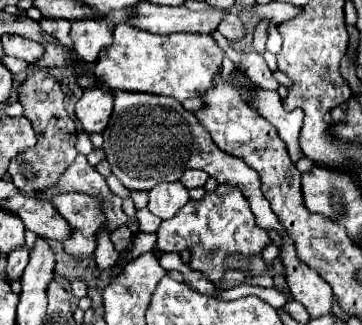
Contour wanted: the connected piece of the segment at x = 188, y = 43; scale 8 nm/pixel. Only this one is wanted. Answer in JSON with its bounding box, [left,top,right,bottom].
[94,23,226,101]

